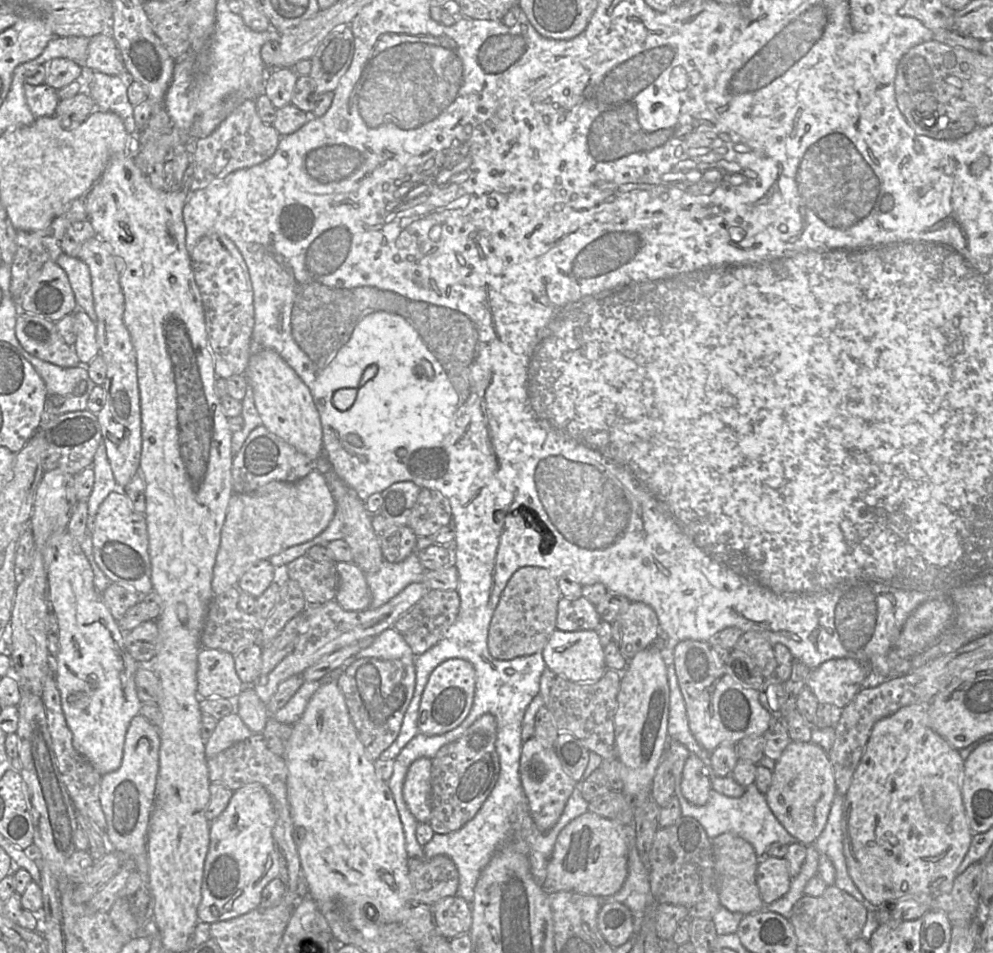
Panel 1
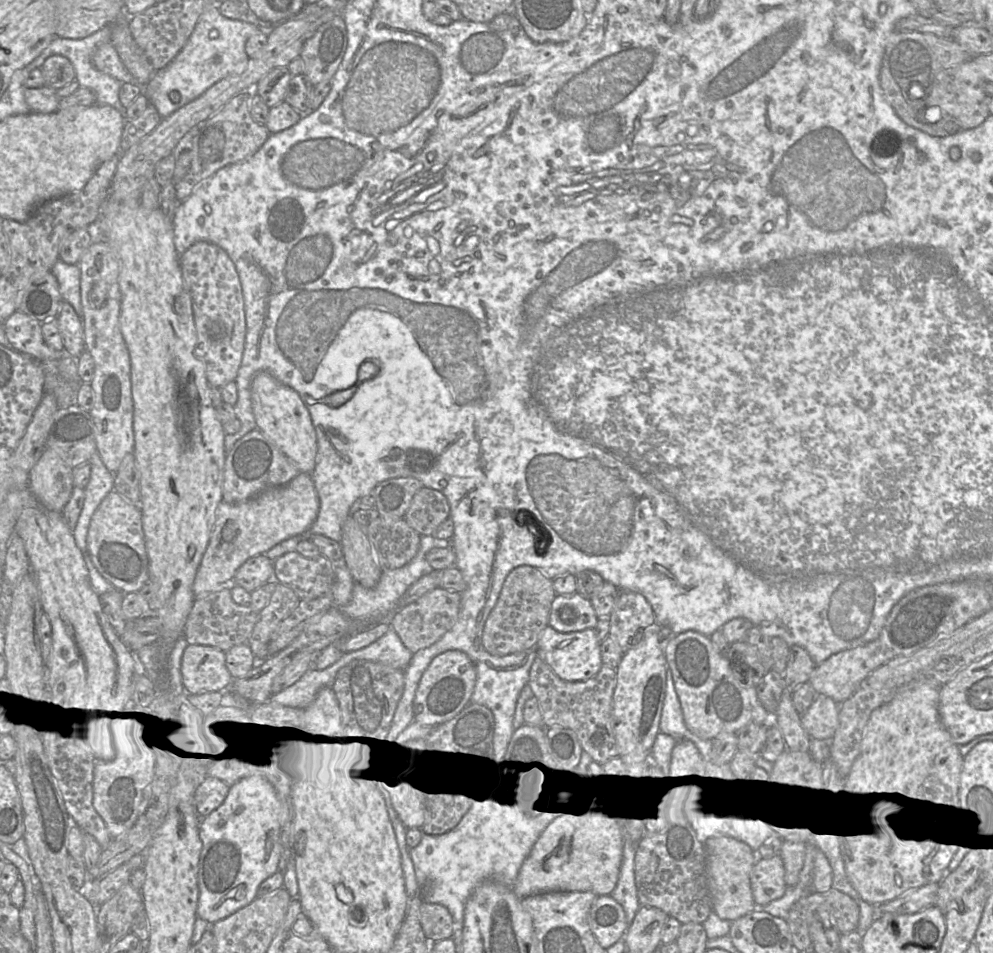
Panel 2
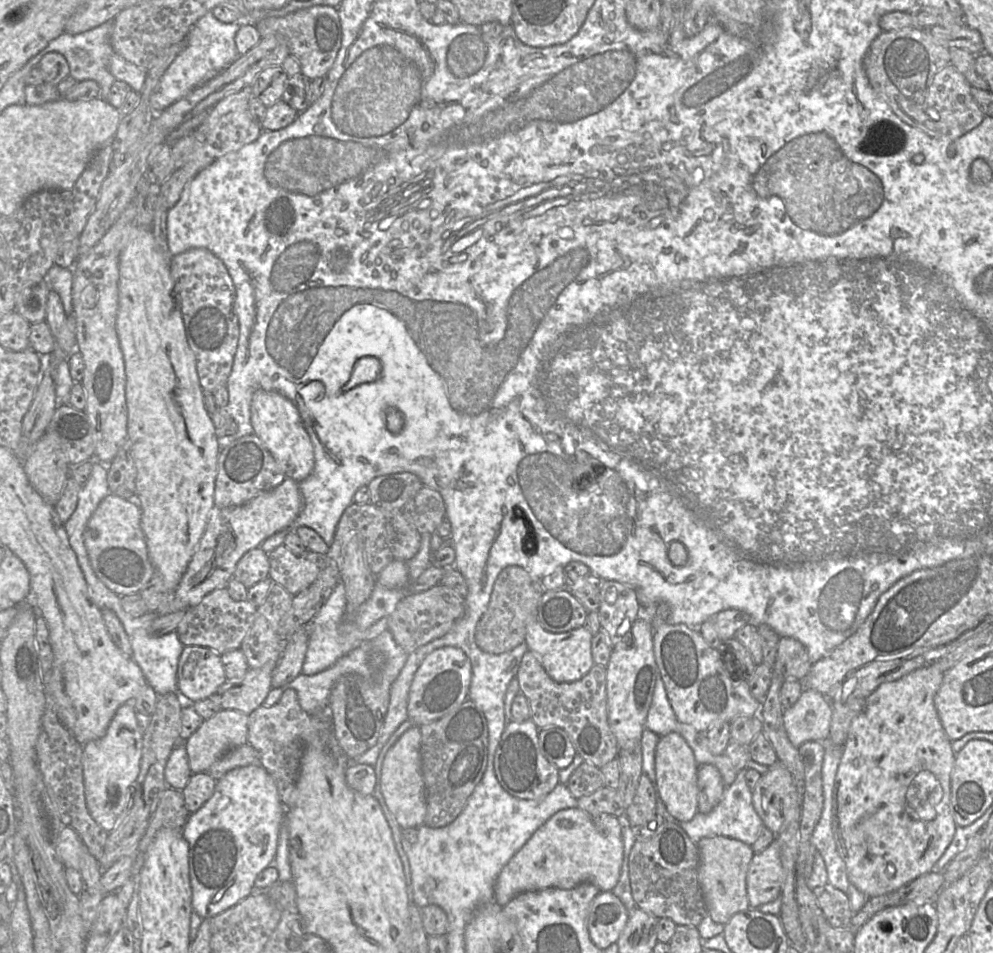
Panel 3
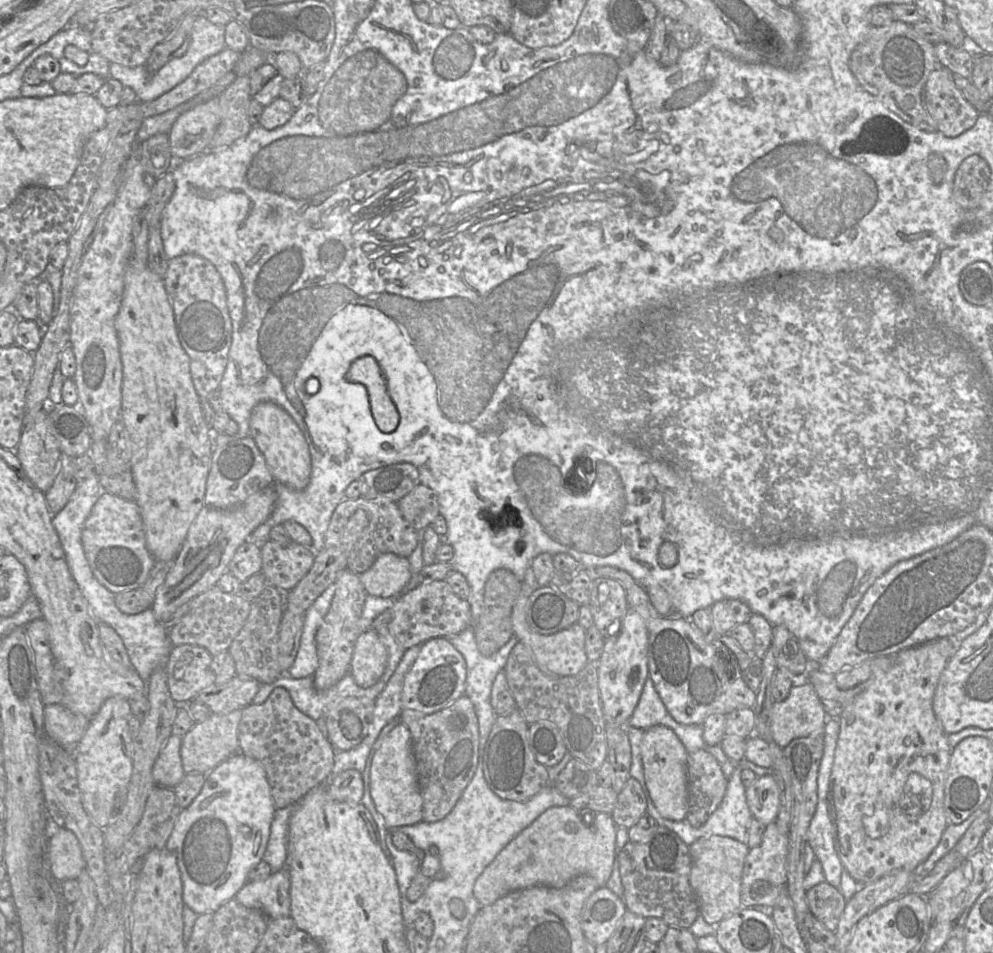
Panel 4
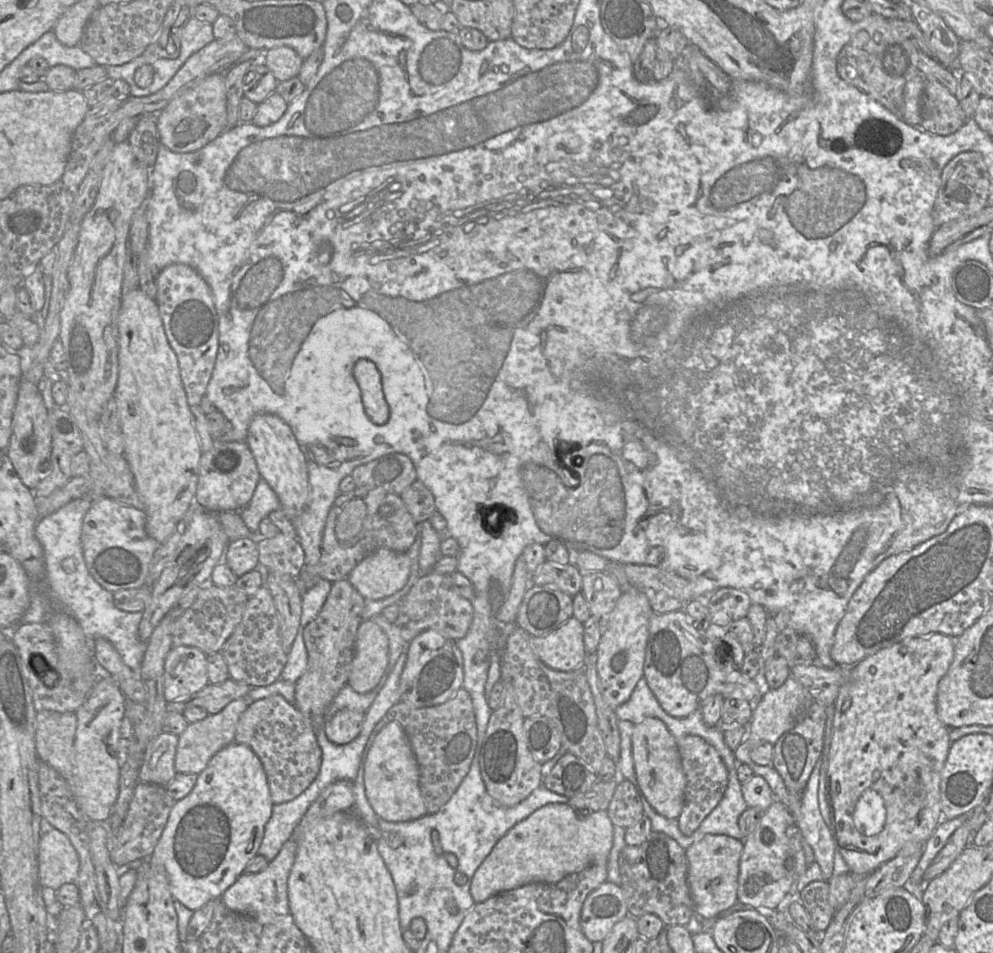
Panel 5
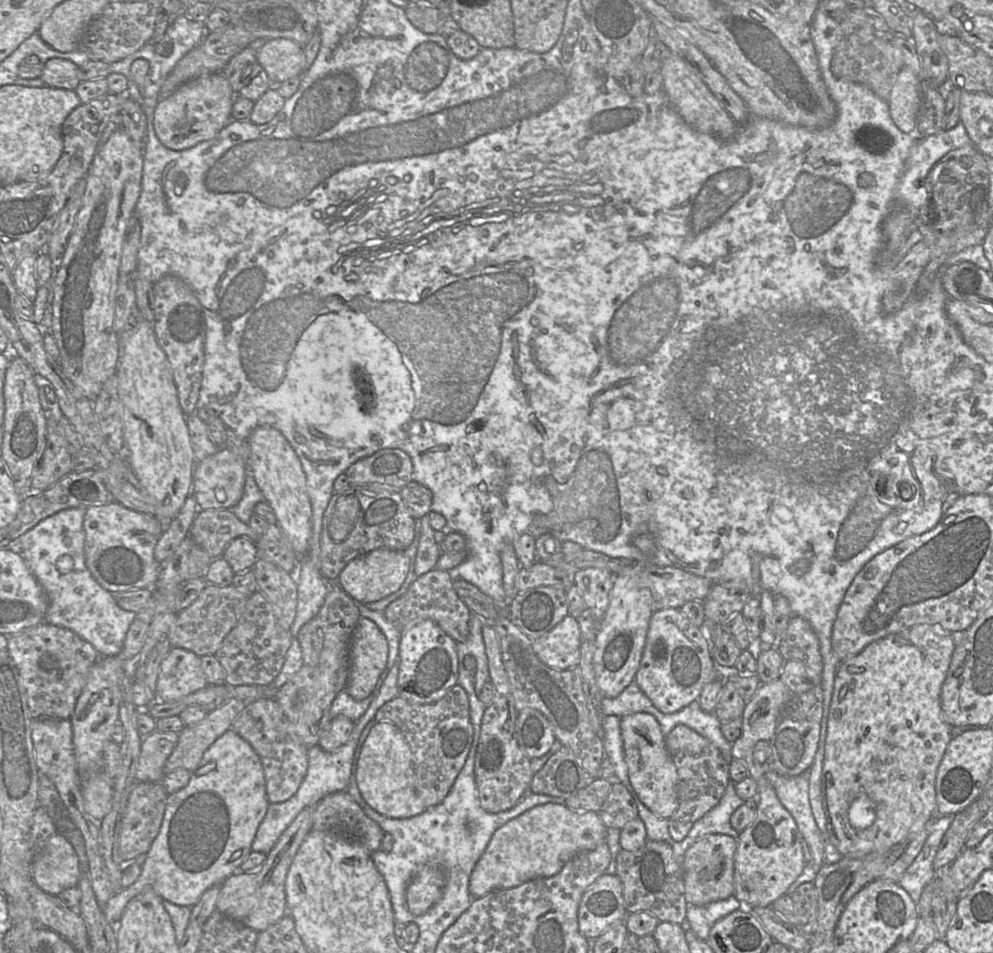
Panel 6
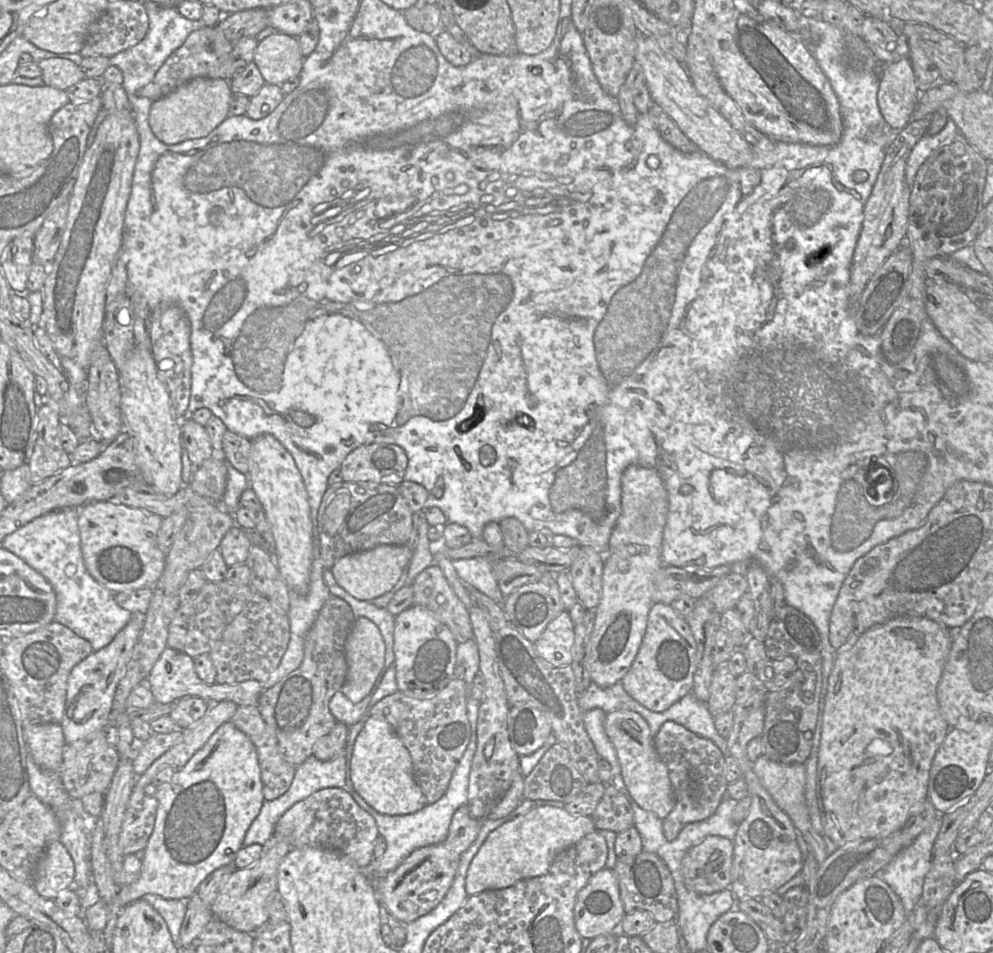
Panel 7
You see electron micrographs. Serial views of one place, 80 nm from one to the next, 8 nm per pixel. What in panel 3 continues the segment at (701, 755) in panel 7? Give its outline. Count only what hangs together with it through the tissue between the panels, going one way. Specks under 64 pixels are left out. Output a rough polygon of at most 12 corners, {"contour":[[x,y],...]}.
{"contour":[[711,764],[697,768],[698,813],[709,813],[726,785]]}

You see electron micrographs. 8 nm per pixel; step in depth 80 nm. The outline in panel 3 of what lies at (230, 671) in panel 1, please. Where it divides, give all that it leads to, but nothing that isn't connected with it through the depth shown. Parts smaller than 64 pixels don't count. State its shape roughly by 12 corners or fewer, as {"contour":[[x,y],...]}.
{"contour":[[184,646],[177,691],[209,699],[227,681],[221,655]]}

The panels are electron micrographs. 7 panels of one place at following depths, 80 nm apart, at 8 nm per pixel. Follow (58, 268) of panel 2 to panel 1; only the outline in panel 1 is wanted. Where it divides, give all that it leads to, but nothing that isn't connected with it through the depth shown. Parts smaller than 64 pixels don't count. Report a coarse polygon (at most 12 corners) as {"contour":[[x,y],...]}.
{"contour":[[63,252],[56,262],[68,276],[78,309],[95,322],[89,267]]}

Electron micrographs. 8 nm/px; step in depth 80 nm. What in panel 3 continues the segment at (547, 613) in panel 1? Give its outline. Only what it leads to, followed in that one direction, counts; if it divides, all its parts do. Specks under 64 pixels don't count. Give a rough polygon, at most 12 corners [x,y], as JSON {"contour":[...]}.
{"contour":[[520,566],[497,576],[476,625],[478,647],[523,644],[544,591]]}

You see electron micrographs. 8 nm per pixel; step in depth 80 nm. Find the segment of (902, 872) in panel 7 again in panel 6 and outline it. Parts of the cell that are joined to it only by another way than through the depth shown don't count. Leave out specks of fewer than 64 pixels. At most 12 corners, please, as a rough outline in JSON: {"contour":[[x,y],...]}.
{"contour":[[953,816],[931,827],[920,853],[898,881],[916,904],[935,877],[934,859]]}

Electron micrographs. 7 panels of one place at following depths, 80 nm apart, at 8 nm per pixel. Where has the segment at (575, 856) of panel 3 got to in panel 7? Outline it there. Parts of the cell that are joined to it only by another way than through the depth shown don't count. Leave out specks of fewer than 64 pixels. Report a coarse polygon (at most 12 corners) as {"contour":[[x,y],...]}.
{"contour":[[540,806],[489,833],[468,896],[548,873],[596,830],[590,816]]}

